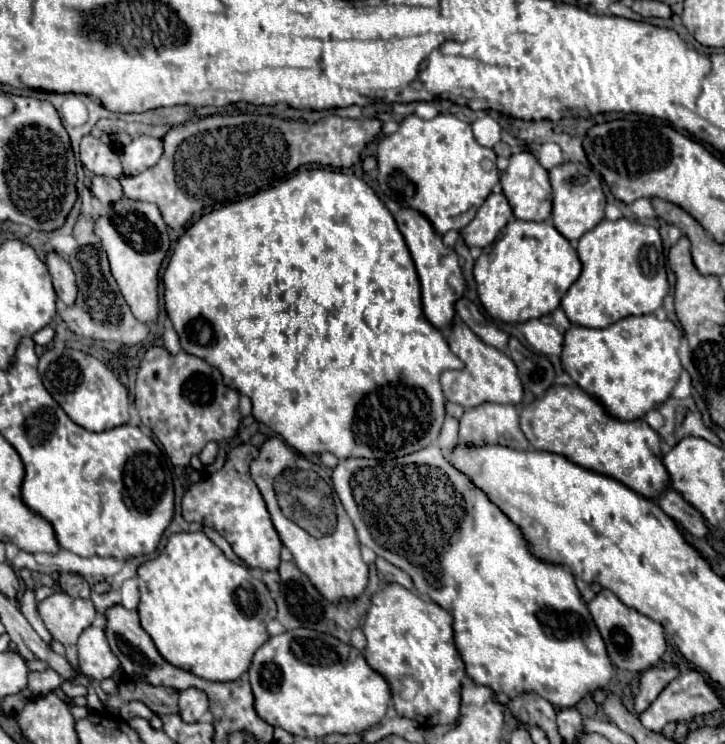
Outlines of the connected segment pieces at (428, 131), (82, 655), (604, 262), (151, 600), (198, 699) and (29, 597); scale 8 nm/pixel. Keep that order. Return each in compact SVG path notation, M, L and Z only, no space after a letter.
M438 114L432 120L422 120L418 116L408 116L398 132L386 136L378 144L378 186L380 190L398 202L400 206L414 208L422 212L434 226L438 234L446 234L448 230L462 230L474 216L474 210L484 204L492 188L500 180L500 172L496 168L496 154L490 148L484 148L476 142L472 128L468 122L452 116L452 114Z
M86 628L78 638L78 660L80 660L80 672L92 680L104 680L112 678L118 670L120 662L112 654L104 630L100 628Z
M628 218L616 222L602 220L580 238L578 256L582 262L582 274L560 302L560 308L572 324L606 328L626 316L654 314L670 290L662 240L652 226Z
M204 532L172 534L156 558L140 564L138 588L140 624L154 640L162 658L176 668L212 682L230 682L248 670L256 648L268 640L266 622L276 616L276 604L270 598L268 588L258 578L252 578L246 566L230 562Z
M186 688L180 692L180 716L184 722L198 722L208 712L208 694L198 688Z
M26 590L26 592L24 592L24 598L22 598L22 602L20 602L20 610L22 610L22 614L26 616L26 620L30 622L30 626L38 632L38 636L40 636L48 646L52 646L52 634L46 630L44 622L40 620L40 616L38 616L38 612L36 612L36 600L34 600L34 592L32 592L32 590Z

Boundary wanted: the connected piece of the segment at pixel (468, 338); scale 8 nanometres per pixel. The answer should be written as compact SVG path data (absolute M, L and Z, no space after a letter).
M454 320L448 328L448 346L464 362L464 370L444 370L440 374L440 384L446 400L456 402L464 408L474 408L482 402L500 402L500 404L518 404L524 396L522 382L514 362L502 354L498 348L484 344L462 320Z

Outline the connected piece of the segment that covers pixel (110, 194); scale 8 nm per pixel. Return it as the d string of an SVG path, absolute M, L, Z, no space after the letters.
M94 176L92 178L92 186L90 192L102 202L102 204L110 204L120 200L122 194L122 186L118 180L112 180L110 176Z

